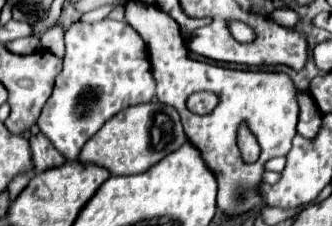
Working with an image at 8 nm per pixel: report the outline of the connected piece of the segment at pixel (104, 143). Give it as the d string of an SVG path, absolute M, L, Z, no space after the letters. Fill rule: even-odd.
M150 101L150 103L134 105L130 109L124 109L118 115L114 115L84 145L78 159L106 167L112 175L136 175L136 173L144 173L146 169L156 165L160 159L164 159L168 153L176 151L186 141L188 139L182 131L178 111L172 105L166 105L160 101Z

